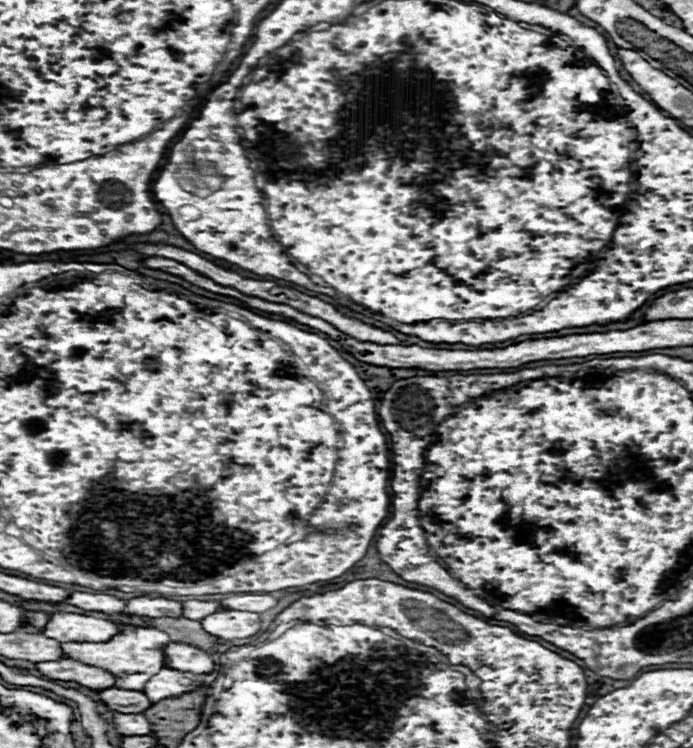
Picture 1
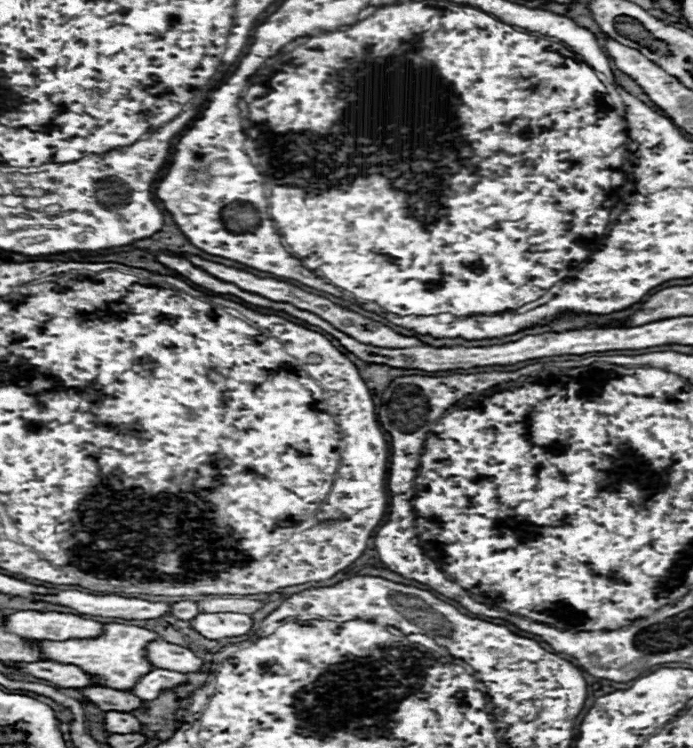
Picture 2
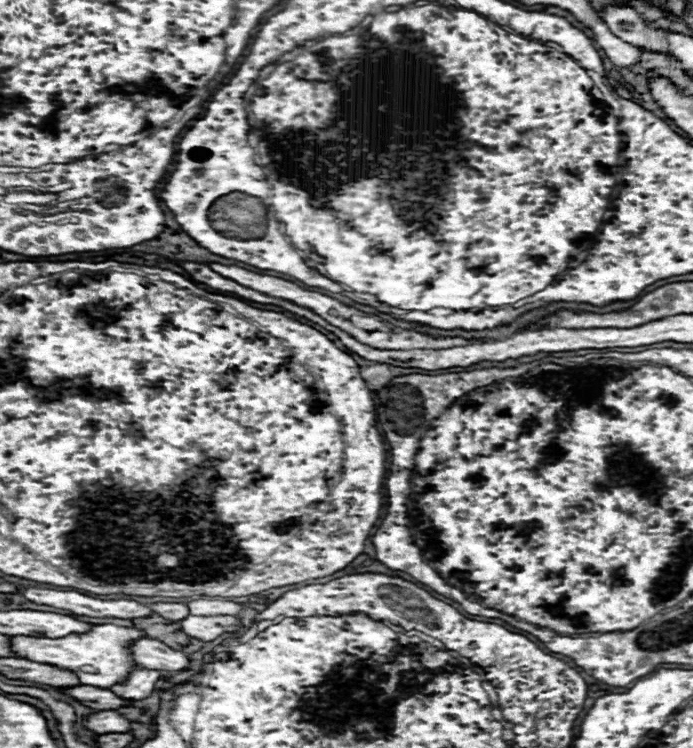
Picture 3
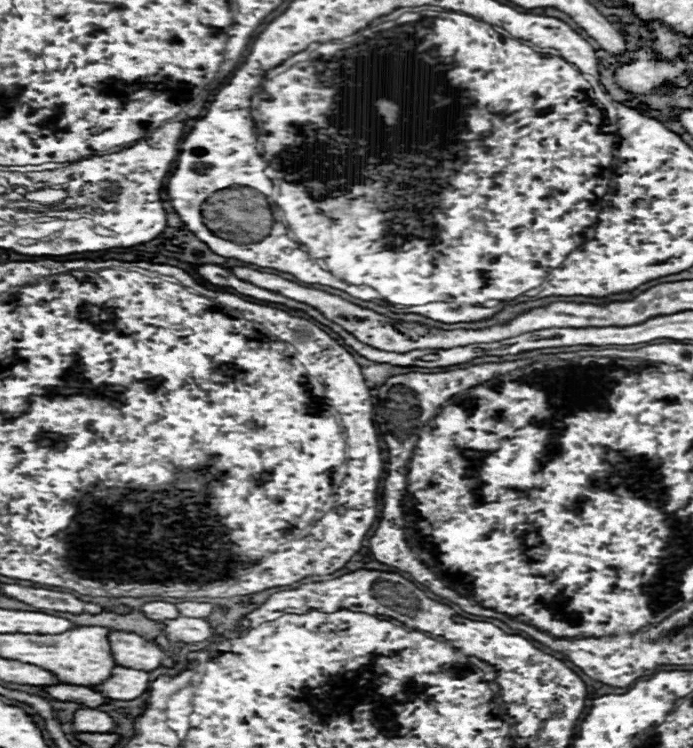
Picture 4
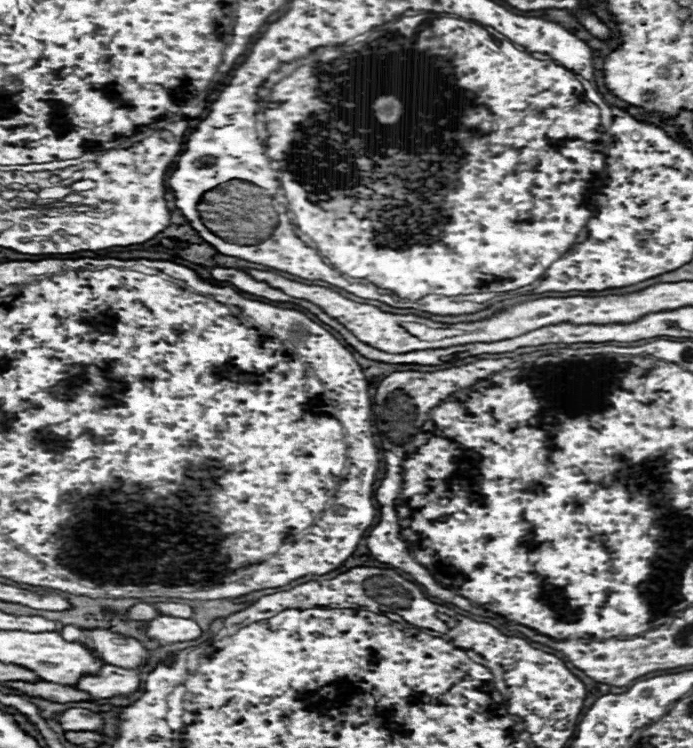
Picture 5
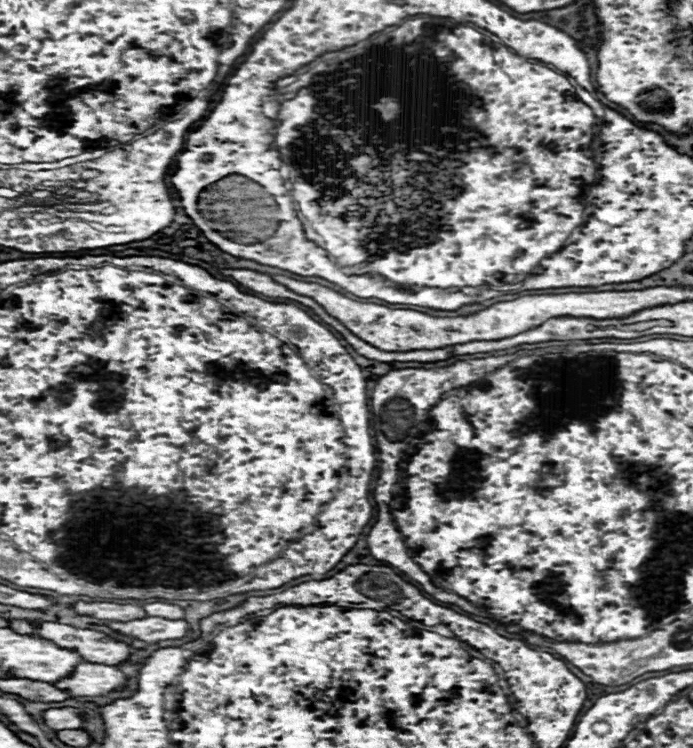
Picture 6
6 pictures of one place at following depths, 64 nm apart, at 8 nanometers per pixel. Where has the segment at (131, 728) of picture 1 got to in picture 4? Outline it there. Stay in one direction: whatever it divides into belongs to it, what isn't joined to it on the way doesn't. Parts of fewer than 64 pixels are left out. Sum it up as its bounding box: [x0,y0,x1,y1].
[74,708,116,732]

